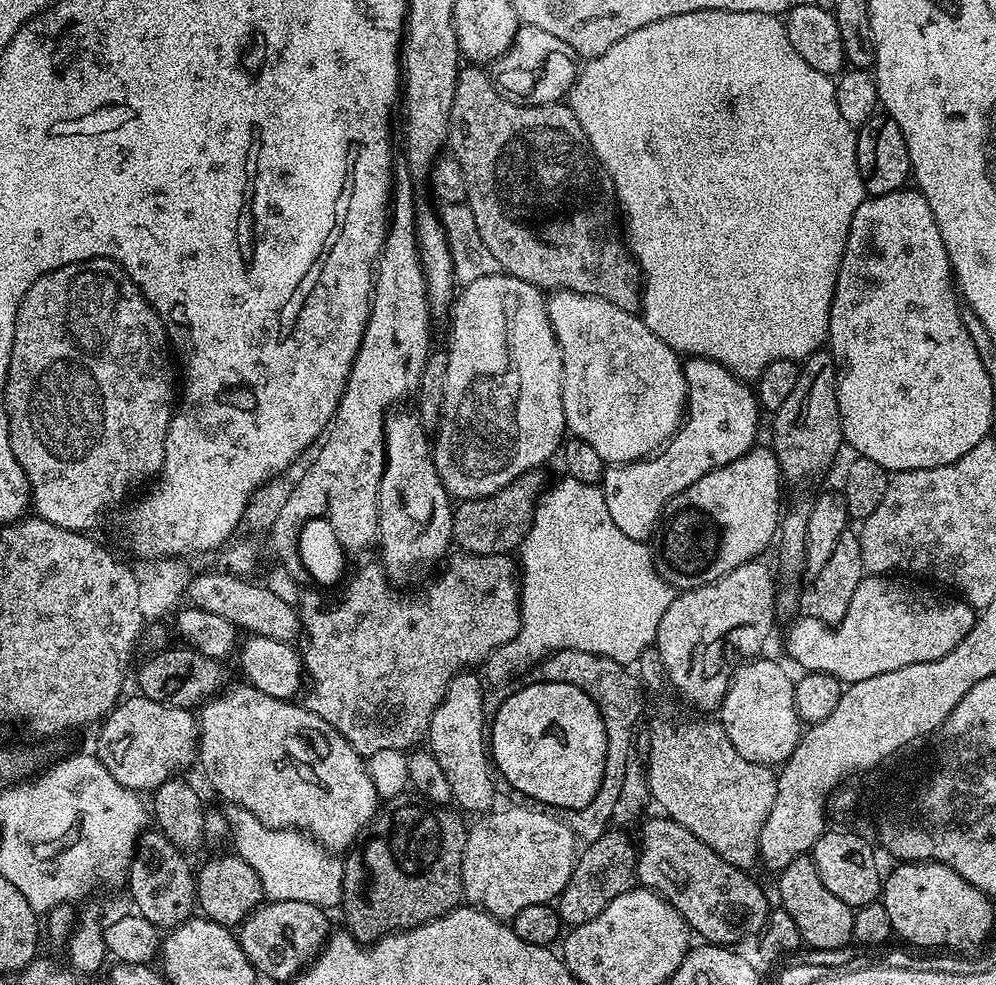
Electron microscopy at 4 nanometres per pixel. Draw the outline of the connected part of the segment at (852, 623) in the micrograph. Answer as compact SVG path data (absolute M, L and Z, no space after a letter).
M892 574L865 575L864 580L858 582L858 590L854 590L854 599L850 601L850 610L846 610L846 618L835 626L824 624L811 614L793 619L792 629L788 632L789 654L801 664L804 672L825 672L845 685L862 682L862 678L874 678L874 674L886 674L886 670L902 670L902 666L914 666L914 662L934 662L934 658L950 654L950 650L954 650L954 646L970 634L978 615L977 609L963 598L952 594L939 596L923 588L920 585L923 583L907 584L904 580L907 579Z

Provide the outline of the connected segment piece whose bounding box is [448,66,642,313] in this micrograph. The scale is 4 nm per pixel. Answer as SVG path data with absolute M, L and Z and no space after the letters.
M461 67L460 77L454 90L454 106L450 106L448 144L450 145L450 155L456 159L458 166L462 166L462 178L466 178L466 190L468 191L466 203L468 209L474 214L478 234L482 234L482 242L486 242L486 250L490 250L490 254L494 254L497 265L507 275L518 278L527 284L532 284L535 288L548 294L553 292L581 292L598 298L606 298L606 302L614 302L614 306L618 306L627 312L639 313L641 311L642 277L640 265L633 260L631 252L628 251L627 243L623 239L615 240L610 233L600 232L600 228L607 226L612 211L615 213L618 208L612 179L608 177L608 171L601 166L600 161L593 156L592 147L588 145L586 134L567 103L557 102L555 104L543 104L542 106L515 104L506 98L502 98L499 92L492 87L489 73L483 67Z

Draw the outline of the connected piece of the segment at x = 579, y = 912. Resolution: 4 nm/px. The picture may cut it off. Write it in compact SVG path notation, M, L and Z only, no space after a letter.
M608 830L597 841L583 845L582 851L576 857L576 864L572 867L570 882L566 882L566 886L560 891L558 897L558 911L560 919L565 925L585 924L590 922L590 918L598 918L598 914L602 914L602 910L606 910L606 906L610 906L610 902L614 902L614 898L618 898L618 894L627 892L637 883L636 853L638 848L633 841L632 844L628 841L628 836L624 832L627 831Z

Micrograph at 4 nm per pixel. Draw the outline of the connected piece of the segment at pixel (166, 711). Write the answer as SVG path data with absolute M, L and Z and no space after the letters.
M139 694L121 699L99 728L94 755L110 770L114 782L137 794L151 793L162 782L173 779L176 768L186 767L198 756L197 717L187 708L171 708Z

